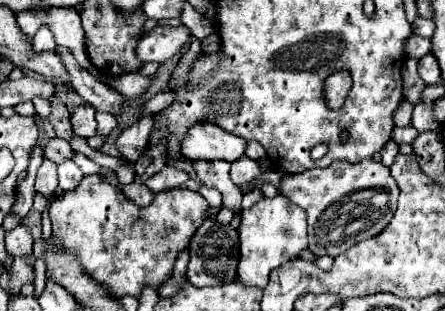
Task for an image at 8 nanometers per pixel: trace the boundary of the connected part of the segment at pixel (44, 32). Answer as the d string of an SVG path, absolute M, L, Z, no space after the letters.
M46 25L40 27L36 37L34 37L34 41L32 41L32 45L34 45L36 51L54 51L56 49L56 41L54 41L52 31Z

